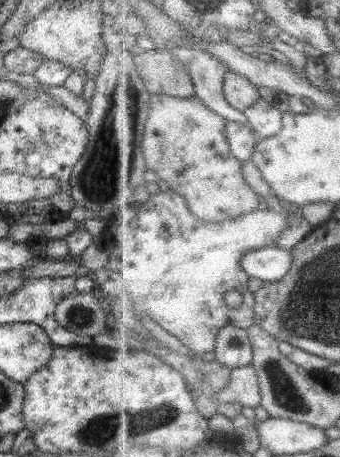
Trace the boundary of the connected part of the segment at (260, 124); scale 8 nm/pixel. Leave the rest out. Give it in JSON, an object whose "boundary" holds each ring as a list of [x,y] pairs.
{"boundary":[[[262,98],[255,106],[245,112],[250,118],[250,124],[263,138],[277,136],[284,128],[284,110],[273,106]]]}

